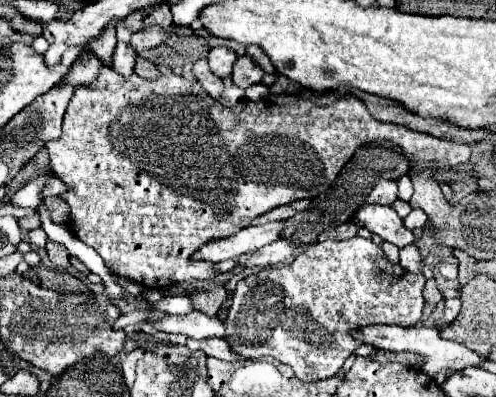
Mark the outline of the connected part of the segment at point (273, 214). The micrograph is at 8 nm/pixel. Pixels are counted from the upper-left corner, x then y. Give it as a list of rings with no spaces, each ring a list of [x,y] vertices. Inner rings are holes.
[[[297,200],[297,202],[285,204],[285,206],[281,206],[281,208],[277,208],[277,210],[271,210],[271,212],[265,214],[265,216],[259,216],[253,224],[271,222],[271,220],[277,220],[277,218],[291,218],[291,216],[295,216],[297,212],[303,212],[305,208],[309,208],[309,202],[311,202],[311,200]]]

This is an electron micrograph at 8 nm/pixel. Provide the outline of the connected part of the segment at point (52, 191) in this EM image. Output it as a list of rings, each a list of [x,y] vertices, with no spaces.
[[[49,176],[49,180],[47,180],[47,182],[45,182],[45,186],[41,188],[41,196],[43,196],[43,198],[57,196],[57,194],[59,194],[63,188],[65,188],[65,184],[63,184],[63,182],[59,182],[59,178]]]

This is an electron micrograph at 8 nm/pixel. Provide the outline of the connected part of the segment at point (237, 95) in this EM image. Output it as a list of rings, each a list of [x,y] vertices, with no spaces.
[[[237,86],[226,87],[221,93],[219,101],[223,106],[233,107],[241,100],[241,98],[244,98],[244,93],[244,89]]]

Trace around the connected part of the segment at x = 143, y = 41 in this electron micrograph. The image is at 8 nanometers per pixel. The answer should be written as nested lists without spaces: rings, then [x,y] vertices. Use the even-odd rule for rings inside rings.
[[[171,24],[167,28],[161,28],[161,26],[149,26],[145,30],[139,30],[137,34],[133,34],[131,42],[133,42],[133,50],[137,50],[137,54],[145,52],[145,50],[151,50],[155,46],[159,46],[163,40],[167,40],[171,34],[177,32],[177,24]]]

